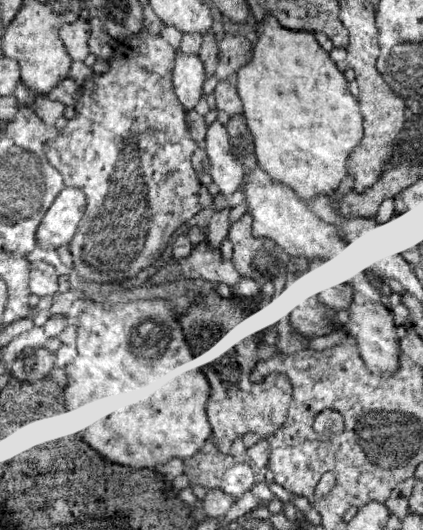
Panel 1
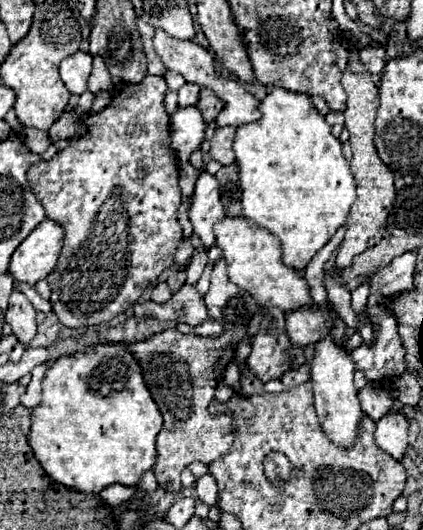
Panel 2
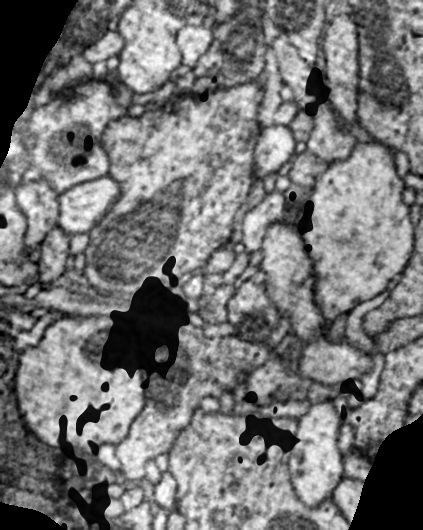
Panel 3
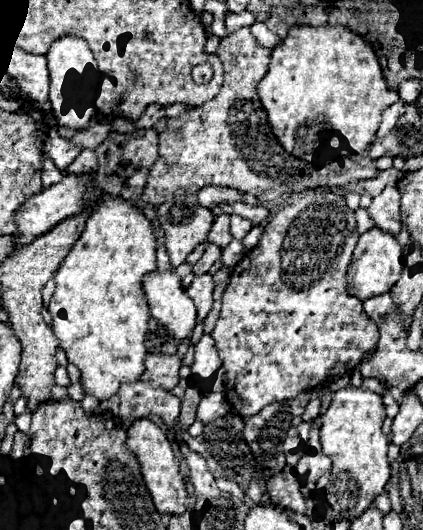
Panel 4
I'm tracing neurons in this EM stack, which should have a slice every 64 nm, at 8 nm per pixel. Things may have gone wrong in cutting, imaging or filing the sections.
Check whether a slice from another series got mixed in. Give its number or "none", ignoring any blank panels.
none

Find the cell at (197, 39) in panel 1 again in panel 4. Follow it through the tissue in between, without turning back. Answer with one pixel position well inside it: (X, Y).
(214, 405)

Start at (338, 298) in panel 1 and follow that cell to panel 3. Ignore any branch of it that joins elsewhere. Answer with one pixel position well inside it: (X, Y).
(327, 364)

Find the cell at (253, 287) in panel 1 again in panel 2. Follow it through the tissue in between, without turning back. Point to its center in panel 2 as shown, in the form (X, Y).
(210, 329)

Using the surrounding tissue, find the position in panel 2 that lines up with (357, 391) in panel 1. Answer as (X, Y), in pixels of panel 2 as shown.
(310, 437)

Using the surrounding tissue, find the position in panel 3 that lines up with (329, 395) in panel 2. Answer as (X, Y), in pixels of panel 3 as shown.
(311, 438)

